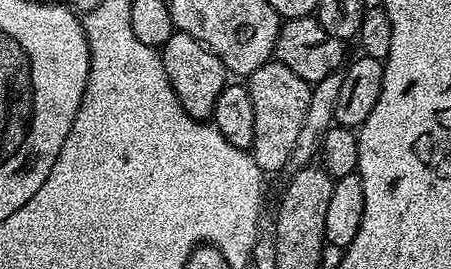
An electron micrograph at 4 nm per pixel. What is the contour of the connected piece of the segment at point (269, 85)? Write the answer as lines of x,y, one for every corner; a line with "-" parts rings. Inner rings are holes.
279,62
260,66
247,77
246,83
250,102
254,102
254,142
250,149
254,162
265,174
285,171
290,150
298,142
298,130
302,130
302,118
306,118
306,106
310,106
311,87
290,66

